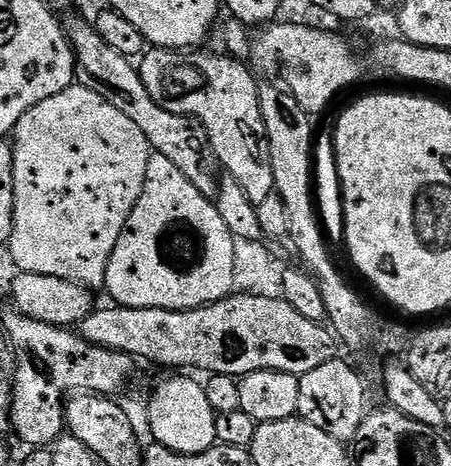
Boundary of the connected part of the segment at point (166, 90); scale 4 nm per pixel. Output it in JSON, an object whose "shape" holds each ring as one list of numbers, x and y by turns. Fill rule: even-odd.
{"shape":[[150,48,148,52,140,58,139,68,141,70,141,78,143,79,143,87,147,87,147,95,151,95,151,99,155,99,155,103,159,103,159,107,163,107,174,113,175,115,183,115,191,117,193,120,201,124,205,130,205,138,209,141,209,148,213,150,217,156,217,164,228,176,235,179,235,183,239,183,239,187,243,187,243,191,247,191,247,199,253,205,257,206,263,203,263,199,274,196,275,190,275,175,271,171,271,151,269,150,269,140,267,139,267,131,263,127,263,111,259,107,259,81,255,76,254,70,250,68,246,62,232,56,224,55,225,57,216,57,213,53,201,53,205,51,186,51,184,49,158,49],[201,81,201,87,197,89,197,84]]}

